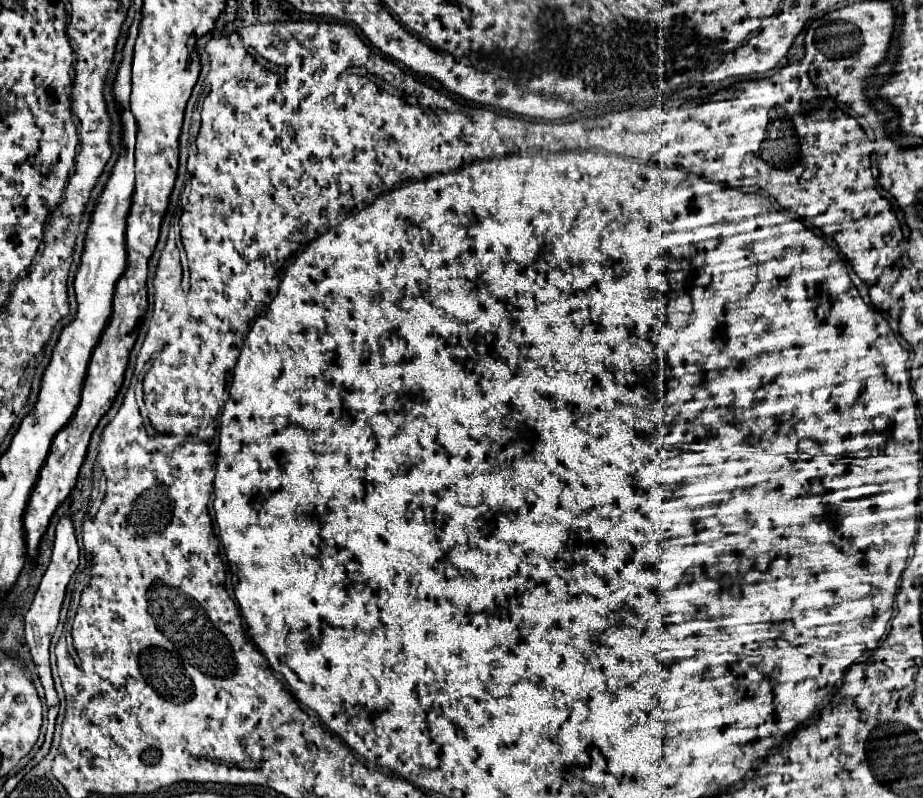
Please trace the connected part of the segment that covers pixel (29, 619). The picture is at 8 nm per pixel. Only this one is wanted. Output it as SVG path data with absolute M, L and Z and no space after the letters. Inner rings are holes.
M62 516L60 522L58 522L58 526L56 526L56 540L54 540L54 548L52 548L52 562L50 562L48 570L42 576L42 582L38 586L38 592L34 596L34 602L32 602L30 610L26 612L26 642L30 646L32 660L36 664L40 682L44 686L46 704L48 706L58 706L58 694L54 690L50 662L48 662L48 646L50 646L50 638L52 638L56 626L58 626L58 616L60 616L60 608L62 608L66 584L68 584L70 576L74 574L74 570L78 568L78 558L80 558L80 550L78 550L78 542L76 542L76 532L74 532L72 518L70 516Z

